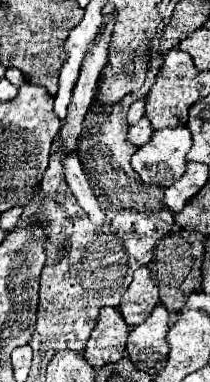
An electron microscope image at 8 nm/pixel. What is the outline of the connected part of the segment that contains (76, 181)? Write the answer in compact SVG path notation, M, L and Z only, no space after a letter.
M68 155L64 157L64 167L66 167L66 179L68 179L68 189L70 193L76 197L78 205L84 209L84 213L88 215L88 219L92 221L94 227L104 225L104 211L98 205L98 199L82 171L80 161L76 159L76 155Z

